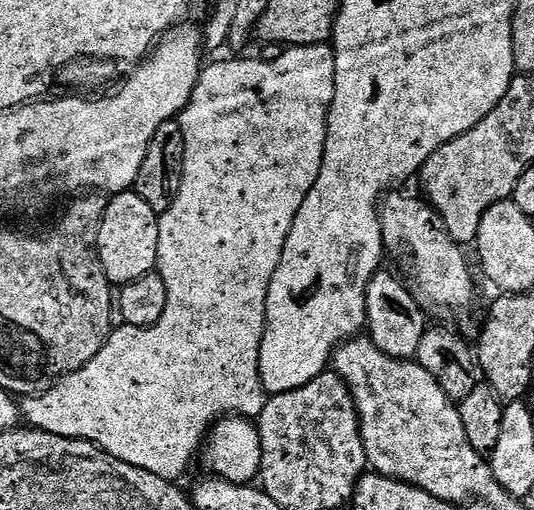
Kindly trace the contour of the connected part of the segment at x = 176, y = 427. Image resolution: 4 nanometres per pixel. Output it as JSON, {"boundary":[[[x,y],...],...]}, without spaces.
{"boundary":[[[331,44],[297,45],[285,48],[282,59],[273,61],[216,61],[213,65],[205,64],[200,71],[200,78],[188,100],[188,106],[179,115],[182,135],[186,138],[186,155],[184,156],[184,174],[182,187],[178,191],[178,199],[169,209],[159,214],[160,230],[158,231],[158,259],[156,269],[162,283],[166,283],[166,311],[162,311],[162,319],[148,329],[139,329],[133,325],[124,325],[122,331],[114,331],[106,339],[102,351],[86,363],[78,371],[61,377],[52,388],[34,397],[23,398],[22,417],[33,429],[41,429],[50,435],[78,437],[92,445],[99,445],[104,452],[114,455],[114,459],[122,459],[122,463],[130,463],[130,467],[138,467],[166,479],[170,483],[179,482],[180,476],[188,469],[192,460],[197,460],[207,438],[208,430],[217,421],[229,416],[239,415],[245,419],[259,418],[260,412],[268,402],[269,394],[262,383],[260,374],[260,352],[266,327],[266,299],[270,291],[270,279],[274,271],[278,271],[278,263],[282,259],[282,251],[286,247],[286,239],[290,235],[290,227],[294,227],[294,219],[298,215],[298,207],[310,195],[310,187],[318,179],[322,171],[322,155],[326,147],[326,131],[328,130],[328,112],[334,99],[334,83],[336,82],[336,50]]]}

